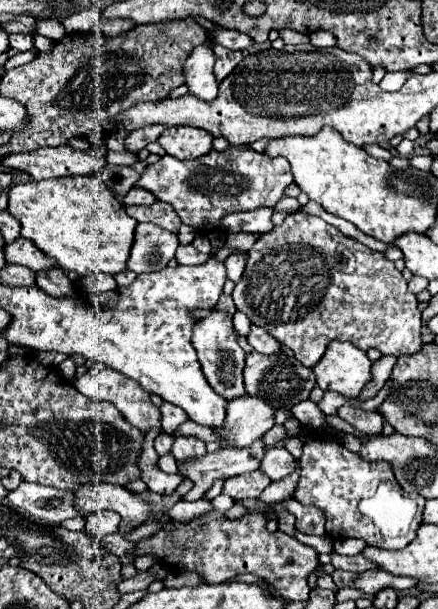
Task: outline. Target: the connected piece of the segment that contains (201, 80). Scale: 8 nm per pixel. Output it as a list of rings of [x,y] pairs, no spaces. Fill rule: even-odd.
[[[208,45],[196,47],[184,63],[184,77],[188,93],[200,101],[214,101],[218,95],[218,83],[214,79],[214,53]]]

